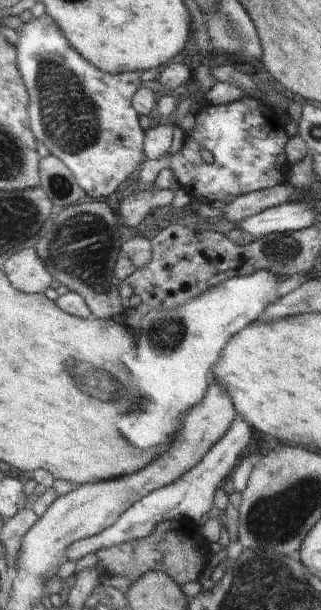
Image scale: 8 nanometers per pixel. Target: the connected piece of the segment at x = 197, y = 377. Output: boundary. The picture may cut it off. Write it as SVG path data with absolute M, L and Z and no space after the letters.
M258 270L250 276L234 276L224 280L200 296L190 298L190 302L176 310L149 310L135 332L138 358L136 374L150 378L152 382L136 384L139 392L146 394L146 400L138 398L137 402L142 400L146 408L118 418L118 428L130 420L130 432L122 432L122 436L140 448L146 446L146 449L154 442L162 444L160 440L171 442L180 432L188 410L204 398L212 379L212 368L228 340L264 314L268 308L266 298L284 280L284 277L276 276L268 270Z

